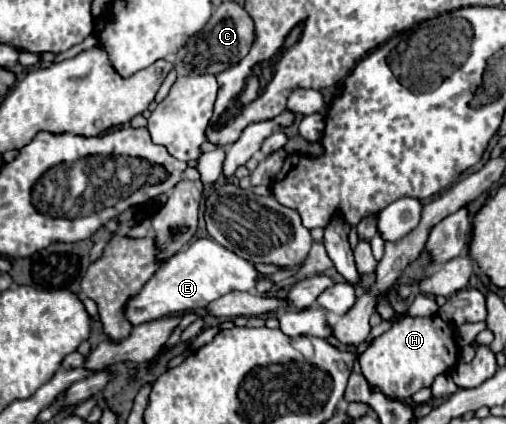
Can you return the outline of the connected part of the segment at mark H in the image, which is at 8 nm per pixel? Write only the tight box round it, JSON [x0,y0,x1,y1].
[358,316,460,402]

